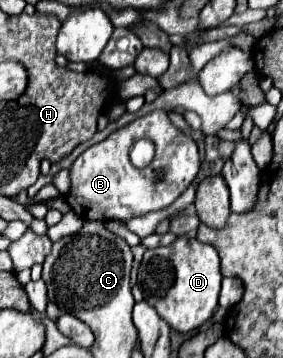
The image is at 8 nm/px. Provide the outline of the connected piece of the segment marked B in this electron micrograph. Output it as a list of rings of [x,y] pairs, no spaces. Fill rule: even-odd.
[[[151,110],[145,116],[135,118],[127,126],[111,132],[103,142],[89,146],[69,168],[71,188],[67,192],[67,204],[81,220],[129,220],[145,216],[155,210],[163,210],[173,204],[193,182],[201,166],[197,142],[171,124],[165,110]],[[147,138],[155,144],[155,158],[147,168],[135,168],[129,160],[131,146]]]

